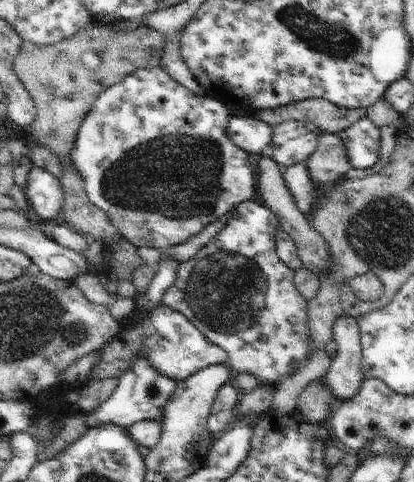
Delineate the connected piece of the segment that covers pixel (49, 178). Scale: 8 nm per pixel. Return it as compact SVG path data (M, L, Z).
M33 166L27 177L27 187L20 199L26 207L33 209L39 218L57 221L65 196L59 178L46 169Z

